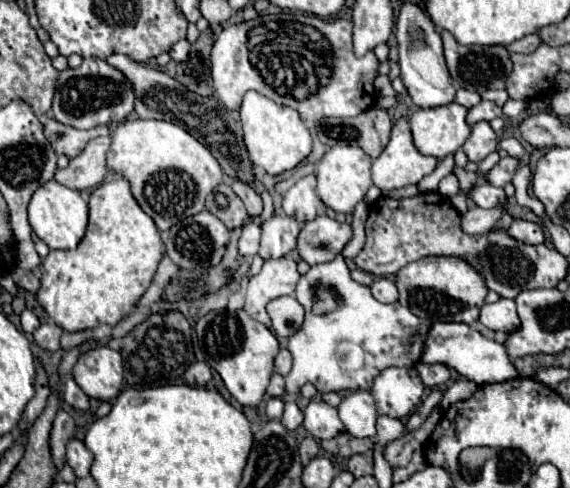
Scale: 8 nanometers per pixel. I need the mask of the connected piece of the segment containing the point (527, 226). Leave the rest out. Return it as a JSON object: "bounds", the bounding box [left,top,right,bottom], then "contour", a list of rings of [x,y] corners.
{"bounds":[507,218,545,244],"contour":[[[515,218],[507,232],[509,232],[513,238],[517,238],[517,240],[521,240],[521,242],[527,242],[527,244],[543,244],[543,242],[545,242],[545,236],[543,236],[541,226],[535,224],[535,222],[529,222],[529,220],[519,220],[519,218]]]}

